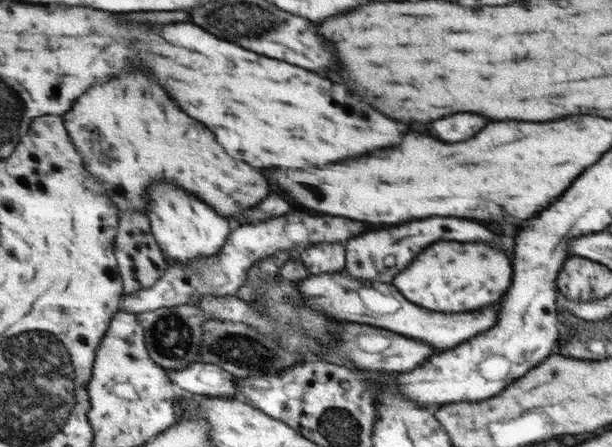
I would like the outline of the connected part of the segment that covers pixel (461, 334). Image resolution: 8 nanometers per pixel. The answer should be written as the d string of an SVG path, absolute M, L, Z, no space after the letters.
M343 271L335 273L320 273L310 275L298 283L304 297L304 305L318 309L322 313L342 319L347 322L360 324L370 324L398 332L402 336L418 338L428 342L434 348L452 348L456 344L461 344L468 338L477 336L478 333L484 333L485 330L492 329L497 324L497 312L500 308L500 300L486 306L486 310L472 310L470 318L466 314L436 314L436 312L426 312L424 308L418 308L410 302L406 302L401 292L391 283L381 283L372 281L358 281L350 278Z

